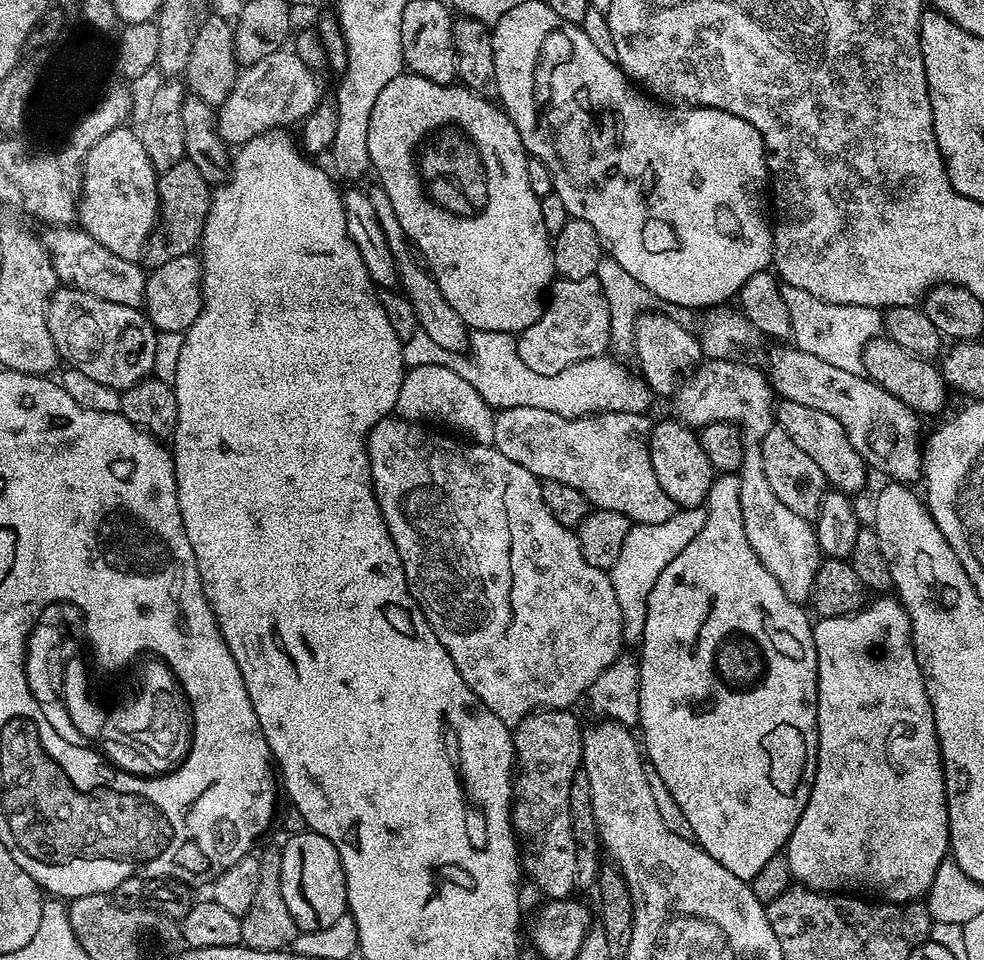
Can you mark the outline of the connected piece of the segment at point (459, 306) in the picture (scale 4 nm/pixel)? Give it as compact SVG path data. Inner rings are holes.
M402 74L385 86L380 100L374 102L374 110L370 110L370 130L368 131L368 152L372 155L371 171L380 178L379 187L386 190L390 198L390 206L398 214L398 222L405 236L414 245L415 251L422 257L423 263L430 269L436 279L438 290L442 290L442 298L458 310L458 318L468 325L469 329L478 332L502 332L519 334L525 332L544 312L546 293L554 283L552 266L552 240L548 232L542 228L542 206L540 197L530 190L530 178L526 175L528 153L525 152L518 130L507 112L499 103L493 102L487 96L480 96L469 88L456 84L435 84L421 76Z

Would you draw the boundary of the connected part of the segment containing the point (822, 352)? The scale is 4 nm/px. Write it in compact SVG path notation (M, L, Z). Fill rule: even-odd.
M789 284L783 285L782 298L786 302L786 310L790 310L791 339L795 347L806 350L806 354L814 354L814 358L822 358L822 362L830 362L830 366L838 366L850 374L864 375L862 350L876 336L881 335L881 309L849 304L827 304L814 298L814 294L806 294L806 290Z

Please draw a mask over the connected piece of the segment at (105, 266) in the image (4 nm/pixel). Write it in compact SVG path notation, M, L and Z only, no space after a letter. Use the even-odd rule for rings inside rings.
M52 226L47 230L42 236L44 247L52 257L57 277L65 285L106 298L106 302L118 302L120 306L140 308L143 305L148 277L137 261L118 258L118 254L106 250L102 242L94 242L79 226Z

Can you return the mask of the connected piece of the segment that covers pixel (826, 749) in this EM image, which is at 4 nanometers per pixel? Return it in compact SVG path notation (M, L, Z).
M884 594L876 601L865 603L857 612L845 616L822 616L813 623L812 637L818 662L818 758L814 786L806 802L806 810L794 826L786 845L791 879L797 885L812 888L816 892L833 894L855 894L861 898L875 898L890 904L906 904L927 897L928 888L938 874L938 866L949 855L948 807L946 806L946 786L944 785L944 764L940 761L940 743L934 726L934 710L926 694L922 670L912 645L912 623L908 612L897 603L897 597Z

